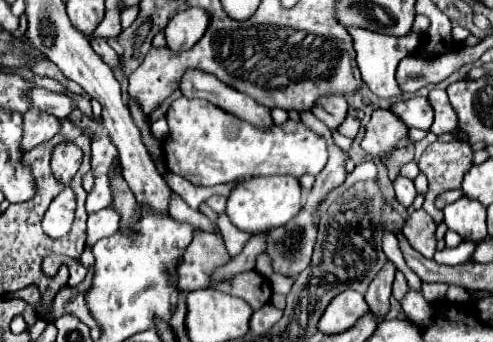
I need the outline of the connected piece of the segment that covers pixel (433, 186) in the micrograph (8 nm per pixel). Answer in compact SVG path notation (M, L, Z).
M436 141L426 147L418 167L428 177L428 191L422 209L434 219L436 225L440 225L442 211L434 207L434 199L444 191L460 187L464 173L472 167L472 147L466 141Z

